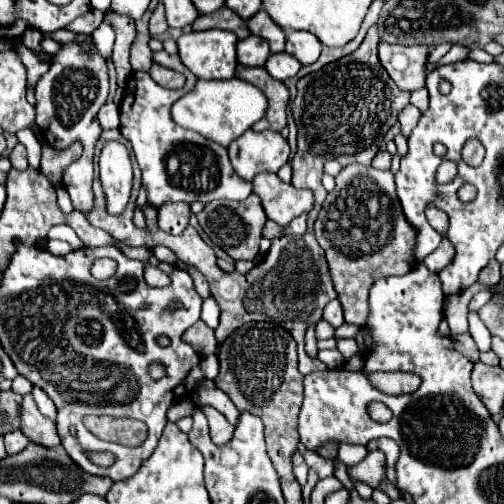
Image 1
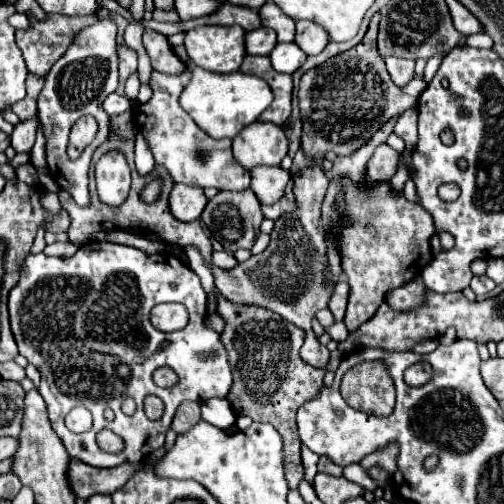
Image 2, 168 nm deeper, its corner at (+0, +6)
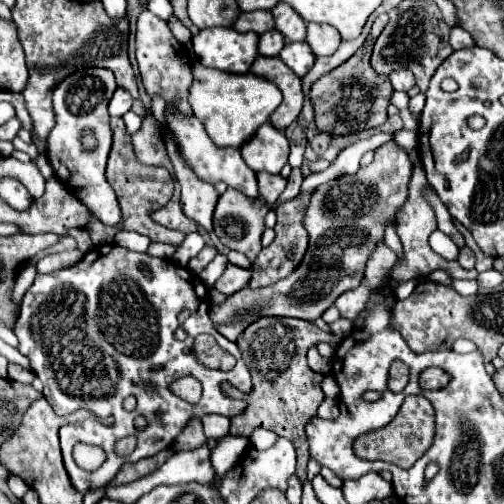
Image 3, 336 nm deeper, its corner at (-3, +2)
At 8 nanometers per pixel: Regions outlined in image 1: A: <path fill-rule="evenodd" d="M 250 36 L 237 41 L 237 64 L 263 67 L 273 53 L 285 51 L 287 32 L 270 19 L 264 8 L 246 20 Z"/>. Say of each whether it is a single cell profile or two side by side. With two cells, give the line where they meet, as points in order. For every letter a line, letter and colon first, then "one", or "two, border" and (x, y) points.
A: two, border (250, 34), (261, 37), (268, 44), (271, 53)

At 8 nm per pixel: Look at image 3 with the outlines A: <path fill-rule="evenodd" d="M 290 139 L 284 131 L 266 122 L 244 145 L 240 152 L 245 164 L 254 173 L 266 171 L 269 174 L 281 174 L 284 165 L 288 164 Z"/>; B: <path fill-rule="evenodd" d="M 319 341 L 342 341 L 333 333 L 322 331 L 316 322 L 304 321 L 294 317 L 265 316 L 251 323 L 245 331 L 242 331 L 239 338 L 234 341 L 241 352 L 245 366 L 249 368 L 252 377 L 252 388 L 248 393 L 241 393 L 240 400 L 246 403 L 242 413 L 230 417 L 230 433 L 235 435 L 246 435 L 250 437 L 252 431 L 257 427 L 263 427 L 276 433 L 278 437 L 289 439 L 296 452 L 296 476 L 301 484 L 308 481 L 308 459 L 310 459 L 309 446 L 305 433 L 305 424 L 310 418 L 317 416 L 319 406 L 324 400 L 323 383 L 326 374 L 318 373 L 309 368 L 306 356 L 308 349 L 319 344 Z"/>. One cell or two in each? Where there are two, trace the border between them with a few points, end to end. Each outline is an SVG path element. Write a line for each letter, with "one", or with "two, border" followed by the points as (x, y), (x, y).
A: one
B: one

